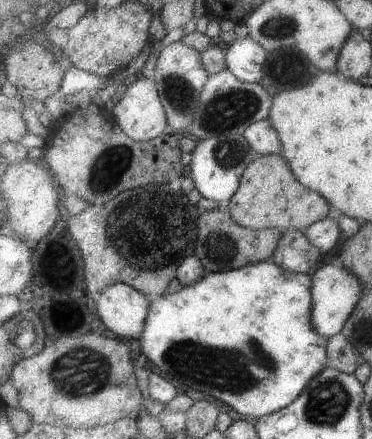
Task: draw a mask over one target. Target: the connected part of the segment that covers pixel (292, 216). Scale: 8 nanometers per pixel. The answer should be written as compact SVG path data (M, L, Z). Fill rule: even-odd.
M260 155L255 162L251 162L251 166L245 170L242 178L238 192L227 205L235 222L241 226L255 230L304 230L314 222L323 220L333 213L333 208L325 196L309 190L295 178L293 170L289 168L283 156Z

